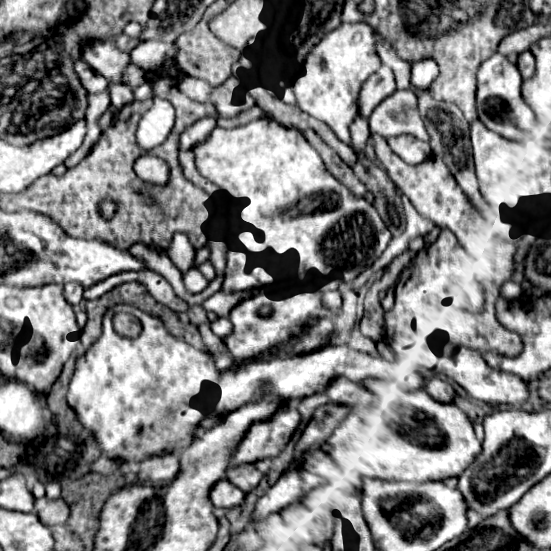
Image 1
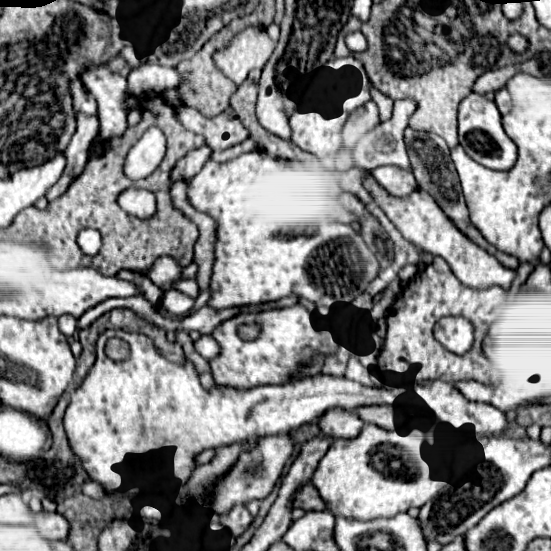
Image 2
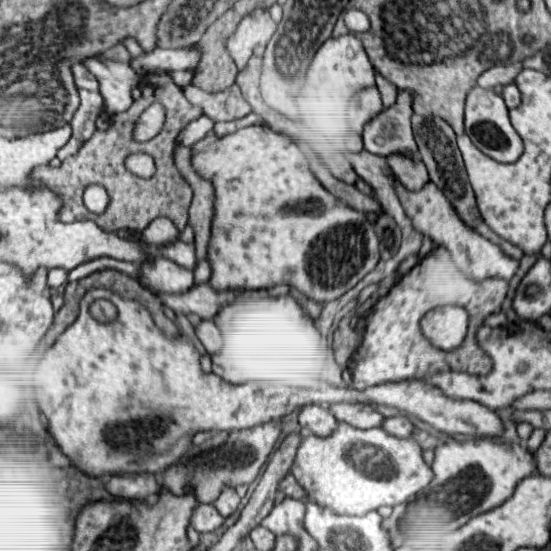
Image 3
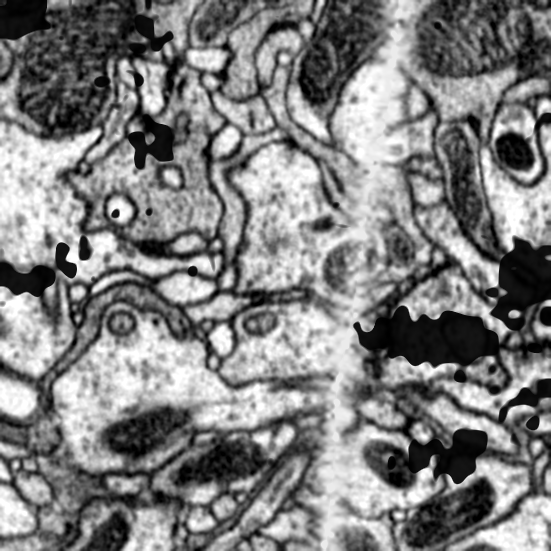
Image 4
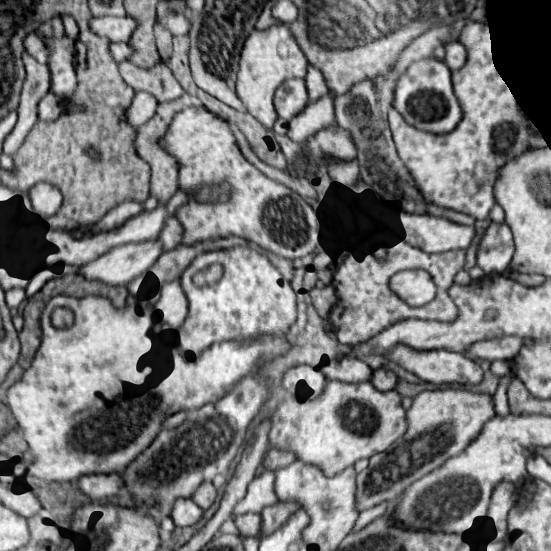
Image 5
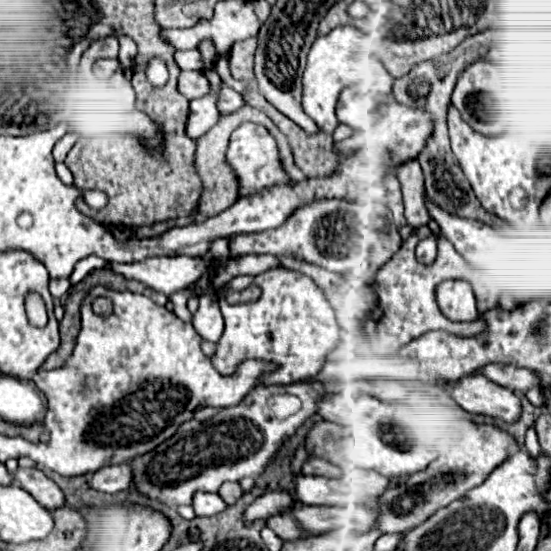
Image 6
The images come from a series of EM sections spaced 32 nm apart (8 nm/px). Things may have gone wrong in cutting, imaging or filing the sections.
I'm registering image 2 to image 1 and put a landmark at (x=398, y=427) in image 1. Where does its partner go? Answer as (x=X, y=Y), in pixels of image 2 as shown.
(x=374, y=464)

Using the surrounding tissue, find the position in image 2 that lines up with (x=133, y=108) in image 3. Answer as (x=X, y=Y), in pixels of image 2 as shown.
(x=130, y=137)

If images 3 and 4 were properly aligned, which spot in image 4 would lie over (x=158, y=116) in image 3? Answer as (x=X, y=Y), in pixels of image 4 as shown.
(x=186, y=121)

